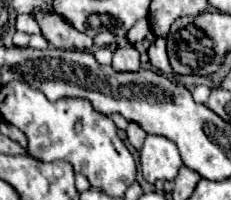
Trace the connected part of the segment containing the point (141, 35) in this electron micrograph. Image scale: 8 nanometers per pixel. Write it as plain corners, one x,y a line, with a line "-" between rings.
143,18
139,20
126,34
128,42
135,45
141,42
147,36
147,33
151,30
149,18

